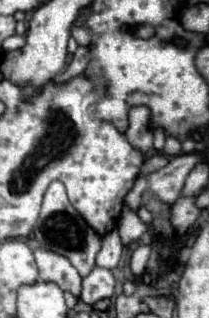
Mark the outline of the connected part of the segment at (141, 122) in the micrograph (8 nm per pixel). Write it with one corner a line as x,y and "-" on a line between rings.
132,107
128,111
128,129
126,129
126,139
138,147
140,151
150,151
152,145
152,129
150,129
150,109
148,107

